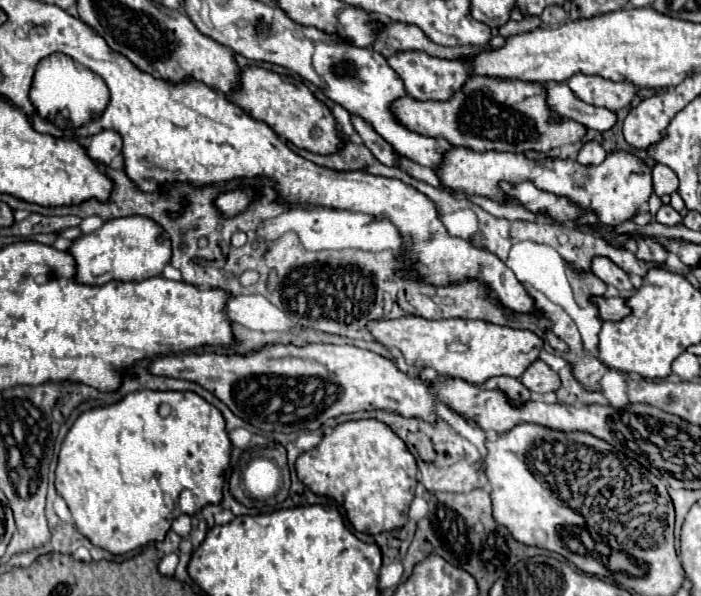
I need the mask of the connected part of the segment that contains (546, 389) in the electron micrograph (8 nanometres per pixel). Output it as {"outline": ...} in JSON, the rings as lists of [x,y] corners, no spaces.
{"outline":[[[536,359],[520,377],[532,393],[554,393],[560,387],[560,377],[542,359]]]}

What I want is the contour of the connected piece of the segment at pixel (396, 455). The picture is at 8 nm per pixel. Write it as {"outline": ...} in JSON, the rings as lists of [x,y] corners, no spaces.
{"outline":[[[346,421],[324,435],[320,445],[296,461],[298,479],[316,495],[332,497],[344,507],[350,525],[362,533],[382,533],[404,527],[406,509],[416,491],[416,461],[406,443],[382,421]]]}

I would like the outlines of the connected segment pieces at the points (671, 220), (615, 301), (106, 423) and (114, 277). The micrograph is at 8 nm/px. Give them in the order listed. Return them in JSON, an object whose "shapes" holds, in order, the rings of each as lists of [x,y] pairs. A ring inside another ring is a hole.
{"shapes":[[[[662,205],[654,219],[662,225],[680,225],[682,223],[682,215],[672,205]]],[[[594,297],[592,301],[596,303],[602,321],[622,321],[624,317],[628,317],[632,313],[632,309],[626,305],[624,297],[612,297],[612,299]]],[[[142,389],[142,391],[134,391],[128,393],[122,401],[106,405],[106,407],[94,407],[90,411],[84,411],[74,425],[70,427],[70,431],[66,433],[64,441],[62,441],[62,449],[58,453],[58,467],[56,467],[56,491],[64,497],[64,501],[68,503],[68,509],[74,517],[74,525],[76,529],[88,537],[88,541],[96,547],[102,547],[106,551],[110,551],[112,555],[122,555],[128,551],[134,551],[138,547],[144,547],[148,543],[160,543],[166,533],[170,531],[170,525],[176,517],[180,515],[196,515],[202,507],[206,505],[218,505],[222,501],[222,487],[224,487],[224,471],[228,469],[230,463],[230,451],[232,451],[232,443],[226,431],[226,421],[222,417],[222,413],[210,405],[208,401],[204,401],[200,395],[192,393],[192,391],[150,391],[150,389]],[[168,403],[170,405],[170,415],[162,417],[158,413],[160,405]]],[[[122,217],[102,225],[102,229],[80,235],[72,241],[68,253],[74,257],[74,281],[82,285],[104,285],[108,281],[144,281],[162,273],[170,261],[168,233],[148,217]]]]}

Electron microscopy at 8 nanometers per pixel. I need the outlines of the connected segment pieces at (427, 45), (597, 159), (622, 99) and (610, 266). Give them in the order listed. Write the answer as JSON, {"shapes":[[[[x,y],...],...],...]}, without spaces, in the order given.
{"shapes":[[[[386,23],[386,29],[378,35],[378,41],[372,45],[374,51],[382,53],[384,57],[390,57],[398,51],[426,51],[434,57],[472,57],[474,53],[488,49],[488,47],[442,47],[430,41],[422,29],[416,25],[406,23]]],[[[594,141],[584,143],[584,147],[580,149],[580,153],[576,157],[576,161],[580,165],[584,165],[584,167],[588,167],[588,165],[600,165],[604,159],[606,159],[606,151],[598,143],[594,143]]],[[[574,75],[568,81],[568,87],[572,89],[572,93],[582,99],[584,103],[590,105],[598,105],[598,107],[606,107],[606,109],[622,109],[628,103],[632,103],[632,99],[636,97],[636,87],[628,81],[610,81],[598,75]]],[[[596,257],[594,259],[594,265],[592,265],[592,273],[602,279],[606,285],[612,285],[616,287],[618,291],[632,291],[632,283],[628,279],[628,275],[618,269],[610,259],[606,257]]]]}

